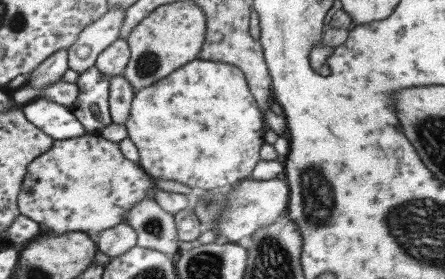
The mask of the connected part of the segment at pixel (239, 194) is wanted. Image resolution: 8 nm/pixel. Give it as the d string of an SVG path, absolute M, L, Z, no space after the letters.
M285 177L267 181L248 178L228 189L231 191L228 192L228 209L222 213L220 225L216 227L218 236L226 237L227 243L237 243L239 239L255 235L262 227L273 225L289 211L291 192L289 181Z

